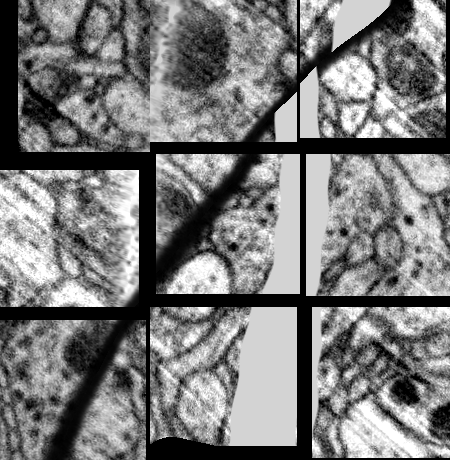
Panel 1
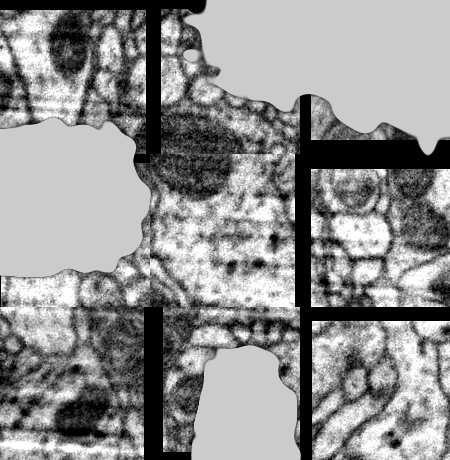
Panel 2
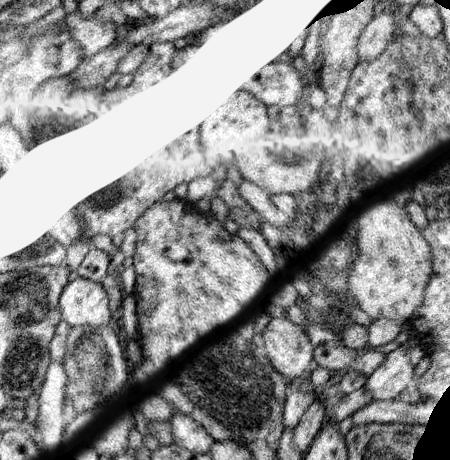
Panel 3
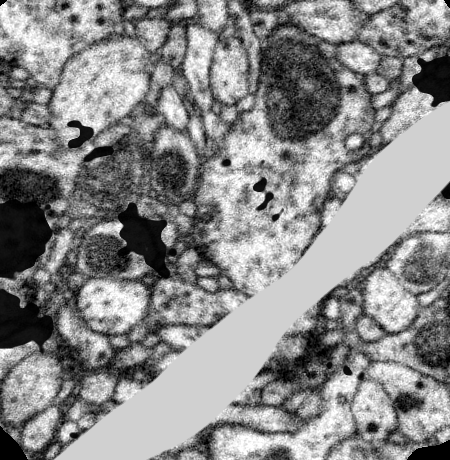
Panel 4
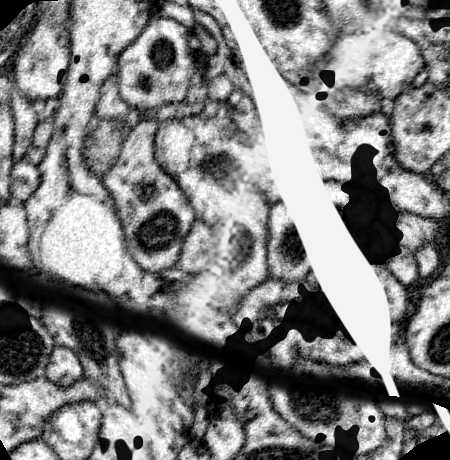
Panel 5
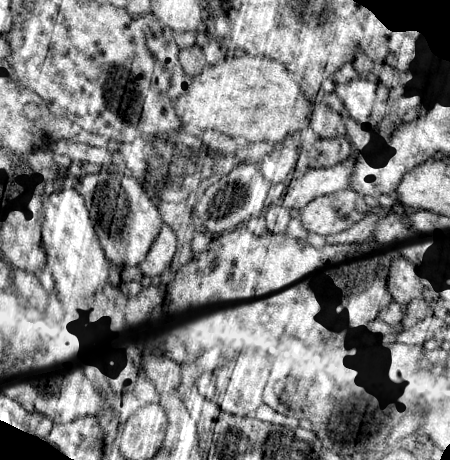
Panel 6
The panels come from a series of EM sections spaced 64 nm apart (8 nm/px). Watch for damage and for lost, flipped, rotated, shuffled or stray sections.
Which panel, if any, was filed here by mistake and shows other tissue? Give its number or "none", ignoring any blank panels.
5

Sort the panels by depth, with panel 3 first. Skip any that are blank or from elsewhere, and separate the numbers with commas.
3, 1, 2, 4, 6

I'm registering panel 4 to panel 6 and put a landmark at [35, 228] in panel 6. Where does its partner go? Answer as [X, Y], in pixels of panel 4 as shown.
[88, 336]

